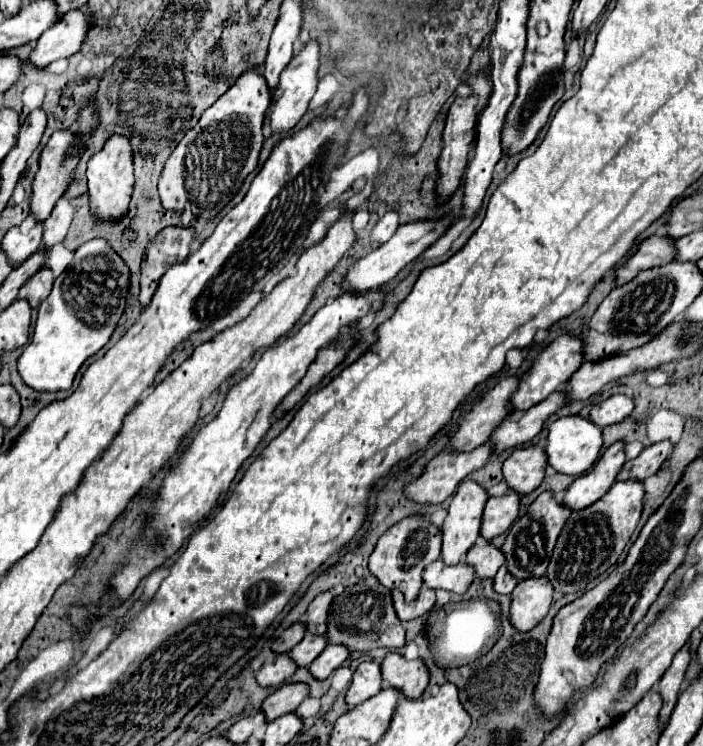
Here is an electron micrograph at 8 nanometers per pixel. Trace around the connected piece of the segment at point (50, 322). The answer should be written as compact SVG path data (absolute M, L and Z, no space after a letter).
M98 237L80 245L74 251L74 259L68 265L68 269L54 281L52 293L40 305L34 337L18 359L18 373L22 375L26 385L30 385L36 391L70 389L80 365L110 341L110 335L116 329L122 317L122 311L126 307L128 291L130 291L130 269L124 263L124 259L118 257L118 253L110 247L106 239Z

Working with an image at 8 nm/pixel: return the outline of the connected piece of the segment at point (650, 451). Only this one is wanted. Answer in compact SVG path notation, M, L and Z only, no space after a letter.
M668 439L648 445L646 449L642 449L642 453L636 459L630 459L624 463L624 467L618 475L618 481L624 481L624 479L640 479L642 481L642 479L648 479L650 475L656 475L658 469L662 467L662 463L672 453L672 449L674 449L674 443Z

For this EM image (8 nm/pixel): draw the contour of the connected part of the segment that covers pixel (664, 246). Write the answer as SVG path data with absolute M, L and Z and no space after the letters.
M652 235L652 237L648 237L648 239L644 239L640 243L638 251L616 273L616 283L622 285L622 283L634 279L644 269L652 269L652 267L666 265L666 263L674 261L676 255L678 255L676 239L672 239L668 235L662 235L662 237Z

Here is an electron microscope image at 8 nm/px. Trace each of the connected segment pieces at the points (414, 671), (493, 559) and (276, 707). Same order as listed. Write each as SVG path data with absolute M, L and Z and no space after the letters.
M390 651L382 661L382 679L386 687L402 689L404 697L418 699L430 681L430 671L422 659L404 659L404 655Z
M490 541L476 543L466 555L466 563L476 567L476 577L480 579L492 579L504 561L504 551Z
M286 683L264 699L262 711L266 713L266 719L272 721L284 713L292 713L308 695L308 683Z

